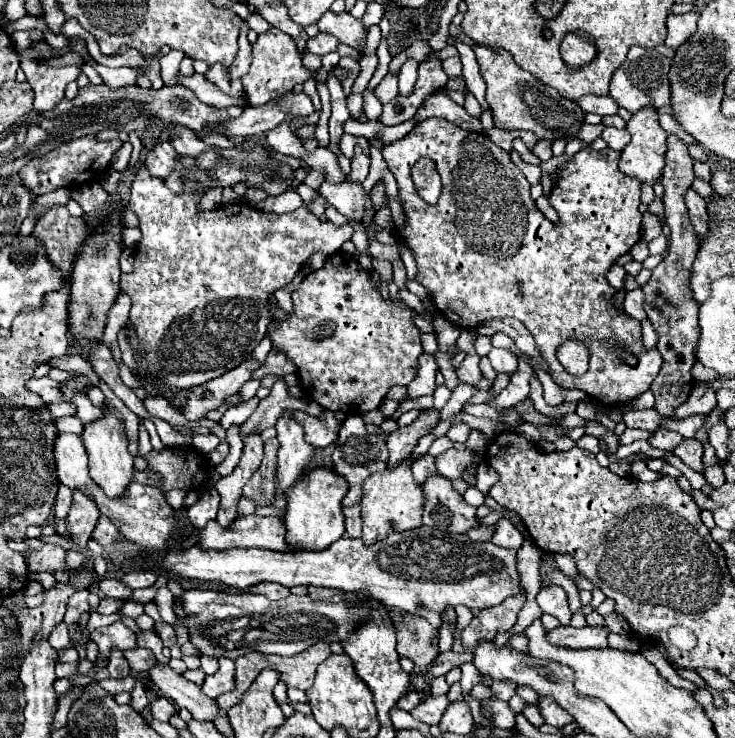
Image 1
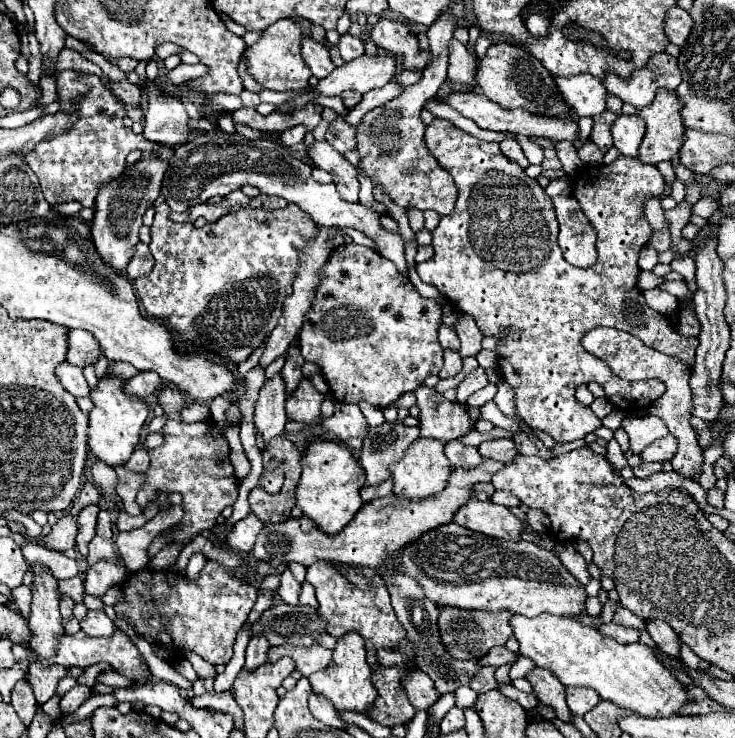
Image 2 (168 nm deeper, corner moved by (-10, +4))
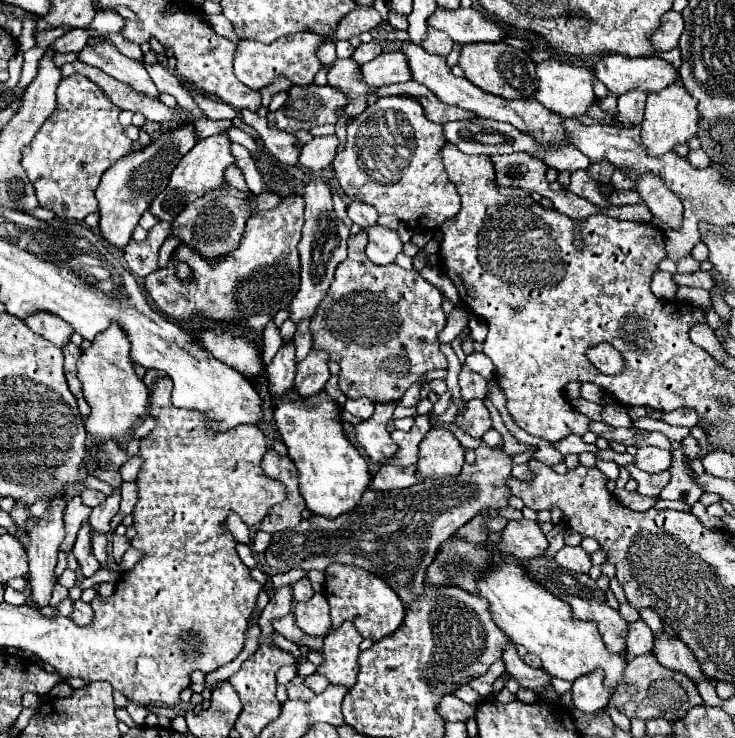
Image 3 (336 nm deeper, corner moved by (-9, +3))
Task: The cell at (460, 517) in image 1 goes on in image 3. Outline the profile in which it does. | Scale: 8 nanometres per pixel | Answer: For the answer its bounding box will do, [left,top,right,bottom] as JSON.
[495,520,547,558]

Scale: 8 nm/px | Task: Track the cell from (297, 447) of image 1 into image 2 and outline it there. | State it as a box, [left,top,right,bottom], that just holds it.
[286,377,324,423]

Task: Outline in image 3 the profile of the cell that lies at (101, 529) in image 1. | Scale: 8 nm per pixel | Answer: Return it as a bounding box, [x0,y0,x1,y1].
[89,488,119,534]

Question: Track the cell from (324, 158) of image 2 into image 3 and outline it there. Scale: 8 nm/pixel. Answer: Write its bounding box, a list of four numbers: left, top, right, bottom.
[345,196,379,228]

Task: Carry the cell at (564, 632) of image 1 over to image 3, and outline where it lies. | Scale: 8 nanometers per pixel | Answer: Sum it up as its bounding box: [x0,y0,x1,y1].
[625,620,653,658]

